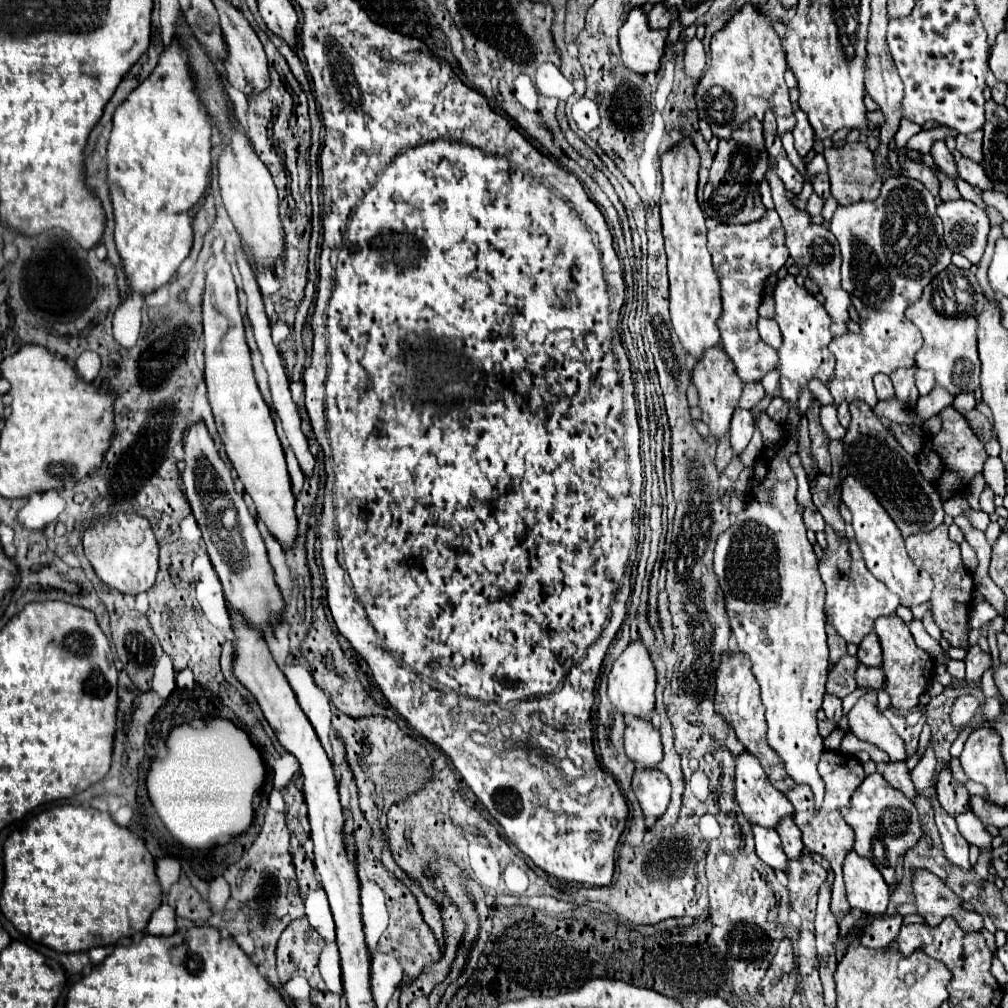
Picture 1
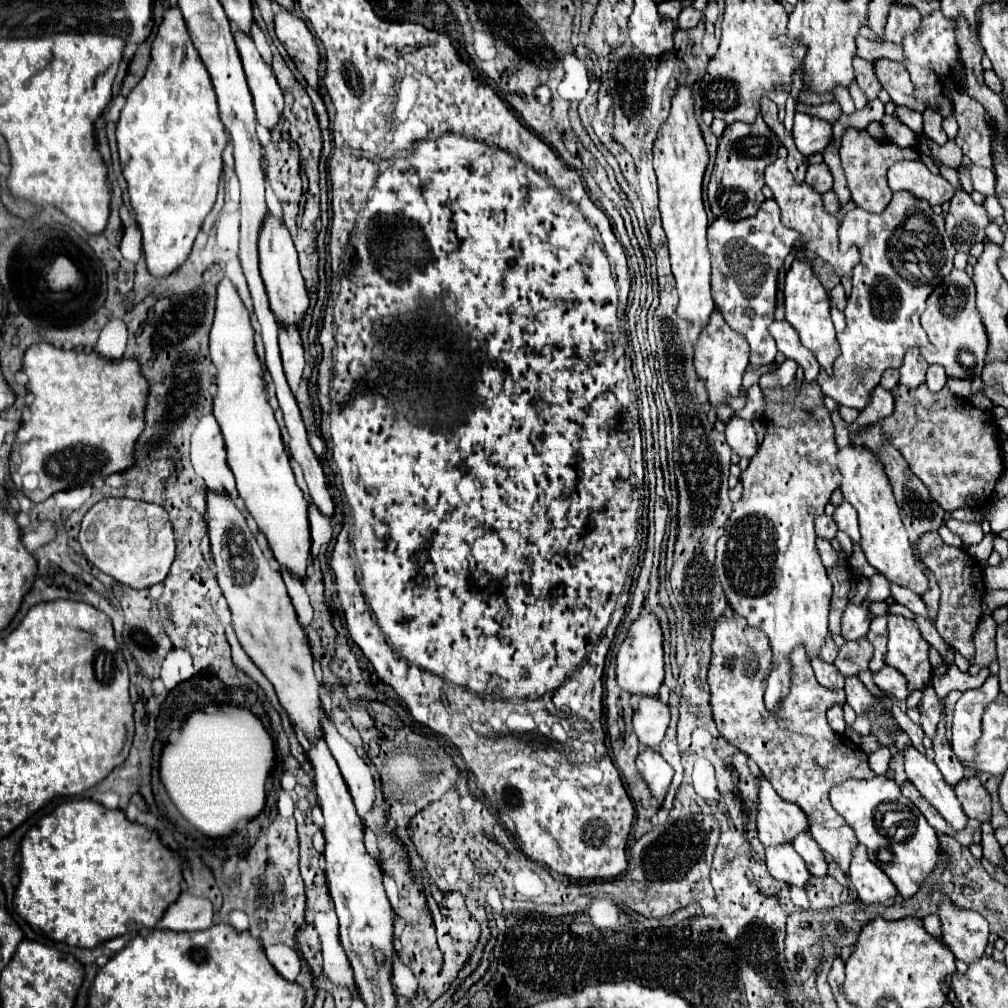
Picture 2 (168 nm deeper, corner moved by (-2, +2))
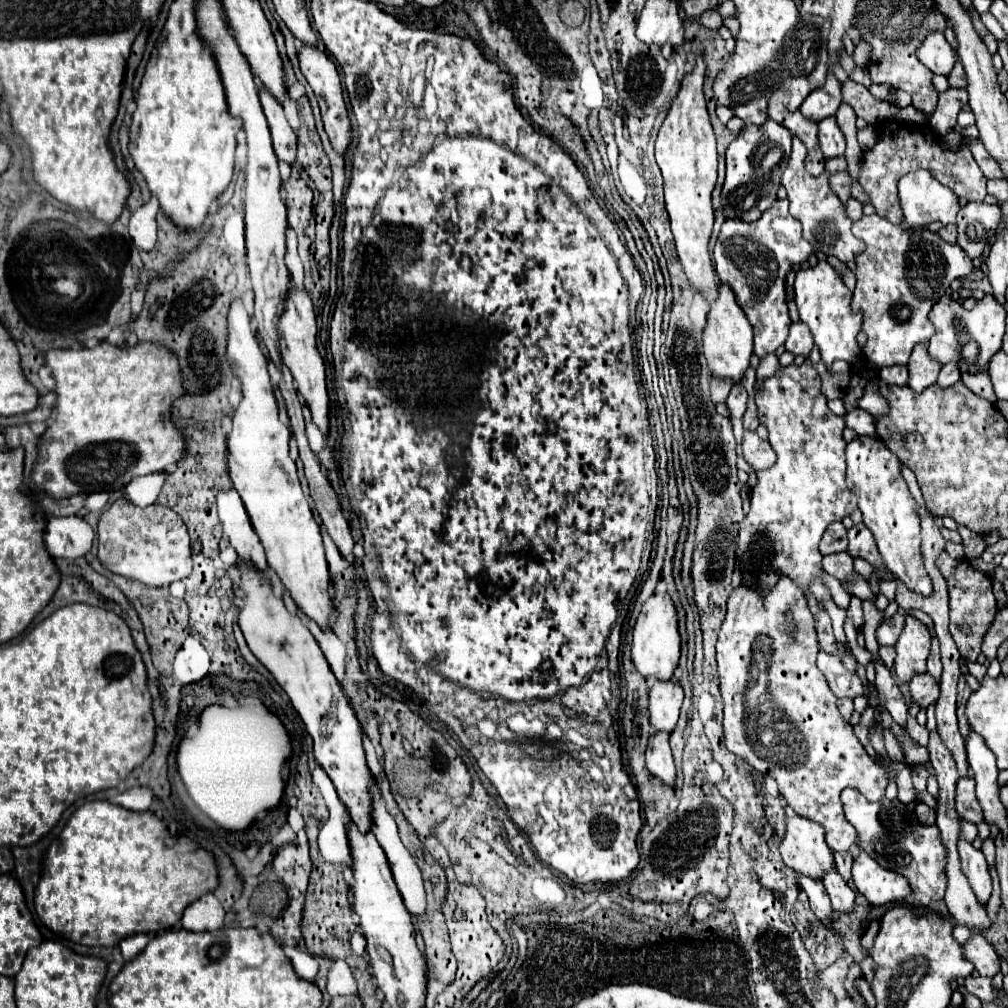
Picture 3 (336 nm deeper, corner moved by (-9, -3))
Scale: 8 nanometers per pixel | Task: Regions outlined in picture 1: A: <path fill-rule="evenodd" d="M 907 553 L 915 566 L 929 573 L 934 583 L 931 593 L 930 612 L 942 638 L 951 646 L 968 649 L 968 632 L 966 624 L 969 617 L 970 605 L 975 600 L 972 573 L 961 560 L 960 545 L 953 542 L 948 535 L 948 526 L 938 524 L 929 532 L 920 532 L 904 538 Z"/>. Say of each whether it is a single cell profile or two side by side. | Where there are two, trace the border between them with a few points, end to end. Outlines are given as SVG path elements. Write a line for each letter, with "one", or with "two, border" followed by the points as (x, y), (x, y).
A: one

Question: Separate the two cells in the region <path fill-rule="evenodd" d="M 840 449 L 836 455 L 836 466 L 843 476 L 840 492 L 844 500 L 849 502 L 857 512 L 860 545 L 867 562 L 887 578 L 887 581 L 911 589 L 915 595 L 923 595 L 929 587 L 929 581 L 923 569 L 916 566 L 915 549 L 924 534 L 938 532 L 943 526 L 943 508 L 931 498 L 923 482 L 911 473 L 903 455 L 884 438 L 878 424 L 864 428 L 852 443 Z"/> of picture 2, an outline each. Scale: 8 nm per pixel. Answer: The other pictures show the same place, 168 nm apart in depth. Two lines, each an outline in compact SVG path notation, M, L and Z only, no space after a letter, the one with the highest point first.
M878 424L864 428L864 431L860 431L853 440L853 443L869 448L869 450L878 456L880 462L883 463L885 474L887 474L889 478L896 502L901 511L903 524L908 532L910 544L912 548L916 549L919 539L922 538L924 534L938 532L940 527L943 526L943 508L931 498L930 492L926 486L923 485L923 482L921 482L915 474L911 473L911 469L909 465L907 465L907 462L905 462L903 455L884 438Z
M853 442L840 449L836 455L836 466L839 468L841 476L843 476L840 492L842 492L844 500L849 502L857 512L861 536L860 545L867 562L878 570L883 577L887 578L887 581L911 589L915 595L923 595L929 587L928 577L923 569L916 566L916 558L914 558L916 550L910 544L908 532L903 524L901 511L896 502L889 478L885 474L883 463L869 448L856 445Z

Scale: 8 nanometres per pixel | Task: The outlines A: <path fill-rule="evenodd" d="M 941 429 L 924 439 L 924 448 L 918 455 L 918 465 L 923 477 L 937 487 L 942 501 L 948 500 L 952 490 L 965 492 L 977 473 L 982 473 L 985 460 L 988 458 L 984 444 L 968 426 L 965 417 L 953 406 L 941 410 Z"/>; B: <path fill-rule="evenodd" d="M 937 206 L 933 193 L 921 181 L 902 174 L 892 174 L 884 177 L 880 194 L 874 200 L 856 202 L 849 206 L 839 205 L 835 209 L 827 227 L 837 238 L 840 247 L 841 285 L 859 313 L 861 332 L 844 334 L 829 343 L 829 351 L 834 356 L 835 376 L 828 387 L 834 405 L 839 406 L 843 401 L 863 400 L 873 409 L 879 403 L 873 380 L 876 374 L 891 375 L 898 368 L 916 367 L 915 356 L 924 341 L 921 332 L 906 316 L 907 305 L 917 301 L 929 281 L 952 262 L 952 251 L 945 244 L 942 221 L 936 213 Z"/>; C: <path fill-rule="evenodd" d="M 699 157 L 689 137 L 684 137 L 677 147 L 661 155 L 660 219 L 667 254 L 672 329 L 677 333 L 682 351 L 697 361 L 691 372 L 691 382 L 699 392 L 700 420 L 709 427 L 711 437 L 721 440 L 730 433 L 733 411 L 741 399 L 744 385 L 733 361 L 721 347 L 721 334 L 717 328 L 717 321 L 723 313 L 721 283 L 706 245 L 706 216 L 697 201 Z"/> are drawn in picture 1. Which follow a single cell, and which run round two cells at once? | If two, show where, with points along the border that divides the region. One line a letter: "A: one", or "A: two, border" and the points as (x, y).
A: one
B: one
C: two, border (720, 346), (711, 347), (698, 361)

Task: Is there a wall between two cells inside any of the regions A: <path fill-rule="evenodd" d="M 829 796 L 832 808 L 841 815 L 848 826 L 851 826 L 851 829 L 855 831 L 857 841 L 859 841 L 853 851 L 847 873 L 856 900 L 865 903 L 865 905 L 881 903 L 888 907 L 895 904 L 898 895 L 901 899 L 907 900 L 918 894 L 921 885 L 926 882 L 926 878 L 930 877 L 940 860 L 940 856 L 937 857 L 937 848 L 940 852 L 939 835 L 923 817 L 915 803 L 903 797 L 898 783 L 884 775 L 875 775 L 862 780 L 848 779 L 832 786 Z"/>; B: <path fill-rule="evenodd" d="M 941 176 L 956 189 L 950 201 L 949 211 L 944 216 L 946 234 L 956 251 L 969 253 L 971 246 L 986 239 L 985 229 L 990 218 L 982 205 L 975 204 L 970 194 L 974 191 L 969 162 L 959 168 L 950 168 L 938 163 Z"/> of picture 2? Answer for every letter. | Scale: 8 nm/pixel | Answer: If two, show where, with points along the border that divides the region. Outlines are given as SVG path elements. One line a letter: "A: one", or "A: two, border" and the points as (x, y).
A: two, border (859, 843), (865, 846), (867, 856), (888, 877), (898, 894)
B: two, border (956, 169), (959, 185), (969, 194)

